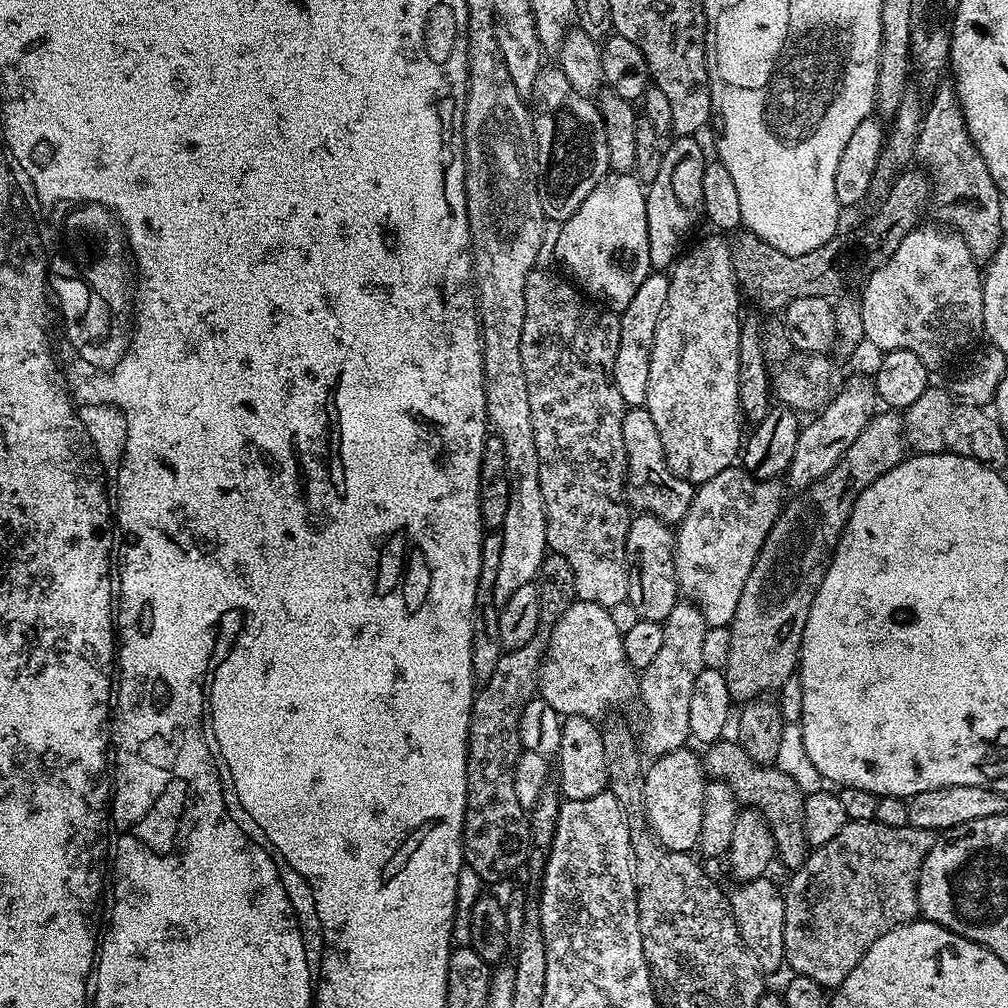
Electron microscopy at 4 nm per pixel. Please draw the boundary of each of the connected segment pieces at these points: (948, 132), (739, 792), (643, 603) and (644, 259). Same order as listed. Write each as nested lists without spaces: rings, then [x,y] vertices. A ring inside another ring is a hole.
[[[941,82],[935,85],[932,101],[927,101],[924,121],[916,143],[915,159],[922,165],[934,185],[935,203],[940,203],[939,219],[967,240],[977,261],[987,261],[1002,243],[1004,208],[1002,197],[982,154],[968,133],[966,118],[960,109],[955,87]],[[944,219],[944,220],[943,220]]]
[[[724,738],[705,749],[702,767],[711,779],[724,780],[734,790],[737,803],[755,808],[763,814],[771,833],[774,834],[777,859],[793,872],[799,869],[808,853],[804,826],[804,797],[800,787],[780,768],[754,763],[739,741]]]
[[[636,514],[626,534],[626,558],[628,559],[628,601],[638,610],[641,620],[663,622],[678,603],[676,571],[672,552],[676,548],[673,529],[658,517]]]
[[[609,171],[586,194],[586,202],[578,206],[575,214],[561,223],[555,263],[561,264],[565,273],[572,272],[571,279],[593,301],[603,302],[617,314],[630,306],[638,286],[653,271],[647,236],[646,188],[632,172]]]

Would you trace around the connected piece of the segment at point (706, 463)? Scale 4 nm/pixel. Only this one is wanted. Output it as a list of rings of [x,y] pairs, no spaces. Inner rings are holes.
[[[712,235],[716,236],[688,248],[670,268],[670,294],[666,294],[658,330],[654,330],[650,386],[646,386],[643,405],[654,420],[669,470],[695,486],[733,467],[742,452],[738,402],[742,292],[732,268],[729,241],[723,235]]]

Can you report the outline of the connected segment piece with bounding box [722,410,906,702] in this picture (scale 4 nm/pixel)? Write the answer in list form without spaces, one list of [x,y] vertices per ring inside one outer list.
[[[892,410],[877,411],[866,426],[866,430],[862,430],[862,434],[854,438],[854,446],[846,450],[838,466],[834,466],[834,470],[830,470],[826,478],[803,489],[797,495],[800,496],[797,500],[787,501],[780,517],[774,522],[770,534],[766,534],[762,550],[750,570],[750,578],[746,578],[746,586],[742,586],[742,598],[738,598],[738,610],[734,610],[734,618],[728,625],[730,658],[726,658],[726,666],[722,671],[733,701],[754,700],[761,694],[778,690],[788,678],[797,675],[800,643],[808,611],[818,594],[818,586],[822,586],[822,578],[826,578],[828,564],[832,561],[834,550],[850,518],[850,510],[858,494],[862,494],[862,490],[866,490],[870,482],[886,474],[886,470],[898,466],[904,459],[906,459],[906,441],[903,419]]]

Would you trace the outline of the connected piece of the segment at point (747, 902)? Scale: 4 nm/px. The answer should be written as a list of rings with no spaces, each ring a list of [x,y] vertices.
[[[767,875],[757,880],[745,880],[735,885],[733,892],[727,893],[728,904],[732,908],[732,917],[738,926],[738,934],[750,950],[754,962],[758,962],[760,971],[765,974],[776,972],[785,967],[786,954],[786,906],[781,885],[768,880]]]

